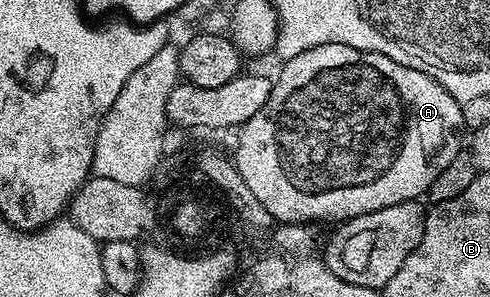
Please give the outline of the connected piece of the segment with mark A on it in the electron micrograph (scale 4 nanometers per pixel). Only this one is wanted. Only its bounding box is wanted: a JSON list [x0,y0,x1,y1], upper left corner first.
[234,41,464,223]

